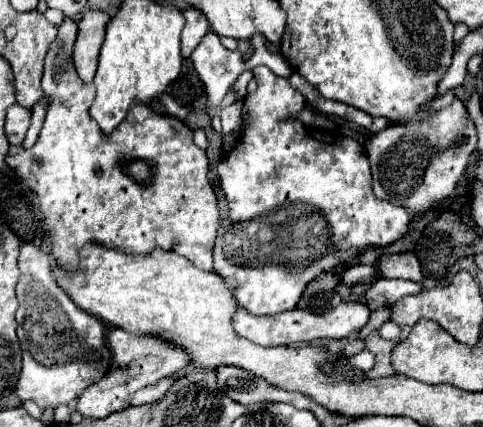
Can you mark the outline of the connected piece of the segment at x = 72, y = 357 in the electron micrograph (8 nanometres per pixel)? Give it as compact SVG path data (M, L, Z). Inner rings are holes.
M24 243L20 249L18 267L22 271L22 277L16 287L16 295L20 301L20 307L16 311L16 321L18 321L18 339L22 347L22 373L16 385L16 395L20 401L32 399L40 409L56 409L58 405L68 405L74 399L78 399L80 393L88 389L88 385L100 381L110 371L112 351L106 341L108 331L102 321L78 309L66 297L66 293L56 285L56 281L50 275L50 255L46 249Z

